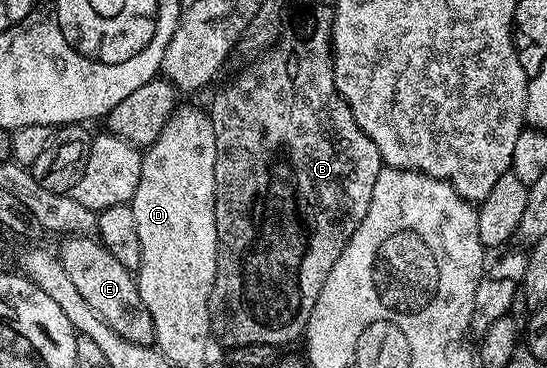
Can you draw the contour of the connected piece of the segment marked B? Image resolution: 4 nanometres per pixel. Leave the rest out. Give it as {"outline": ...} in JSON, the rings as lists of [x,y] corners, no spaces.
{"outline":[[[325,23],[314,29],[306,28],[302,36],[286,36],[278,45],[269,49],[270,53],[255,68],[250,68],[235,84],[230,84],[214,100],[214,106],[208,115],[214,127],[216,138],[216,190],[214,191],[214,209],[216,210],[216,238],[218,239],[218,257],[216,258],[216,282],[212,282],[212,294],[208,301],[210,311],[210,331],[213,339],[223,344],[226,350],[256,346],[257,344],[290,344],[301,337],[306,323],[312,314],[312,306],[336,266],[336,258],[352,238],[356,226],[368,214],[368,202],[372,202],[372,186],[383,170],[382,156],[373,142],[359,130],[353,116],[342,102],[342,97],[334,89],[334,73],[331,68],[332,54],[329,48],[328,28]]]}

